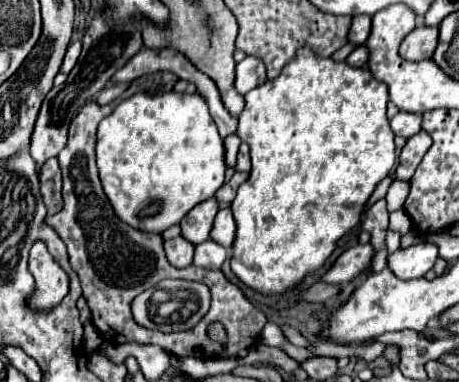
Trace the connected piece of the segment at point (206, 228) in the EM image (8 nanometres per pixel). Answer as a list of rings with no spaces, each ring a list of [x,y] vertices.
[[[210,198],[206,202],[200,202],[198,206],[194,206],[188,212],[188,216],[180,222],[182,236],[192,244],[200,244],[200,242],[208,240],[216,212],[218,212],[216,198]]]

